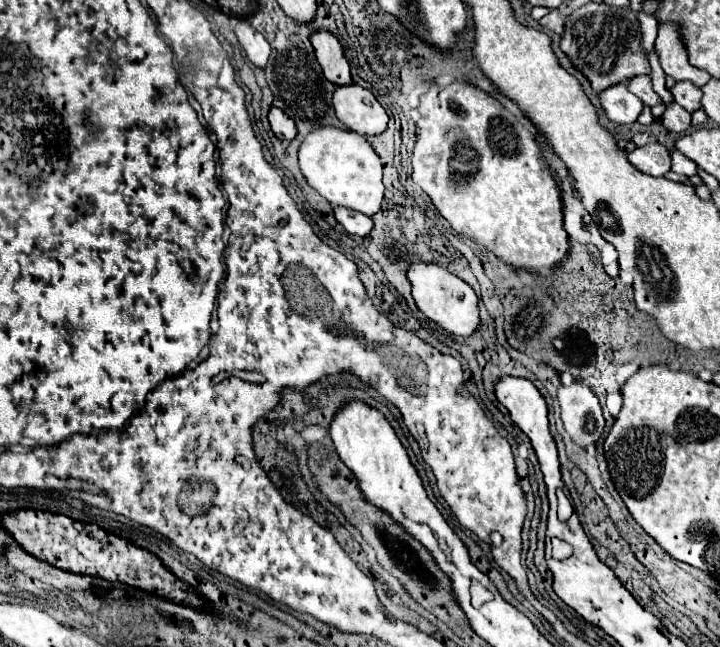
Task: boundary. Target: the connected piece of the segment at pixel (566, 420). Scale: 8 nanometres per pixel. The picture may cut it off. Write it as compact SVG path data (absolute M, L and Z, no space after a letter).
M573 381L569 387L561 387L557 393L561 405L563 427L579 447L595 445L603 433L605 419L599 399L581 381Z

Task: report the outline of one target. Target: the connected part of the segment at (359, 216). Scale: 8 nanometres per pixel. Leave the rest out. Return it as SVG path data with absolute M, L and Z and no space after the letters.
M333 207L333 215L345 227L345 231L351 233L351 235L367 237L373 229L371 217L367 217L363 213L357 213L357 211L351 211L351 209L345 209L345 207Z

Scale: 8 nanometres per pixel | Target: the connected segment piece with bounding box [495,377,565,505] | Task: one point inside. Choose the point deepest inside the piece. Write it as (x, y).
(528, 409)

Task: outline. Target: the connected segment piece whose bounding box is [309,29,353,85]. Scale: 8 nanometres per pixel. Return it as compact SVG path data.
M317 29L309 39L315 49L315 57L323 69L323 75L335 85L353 83L349 73L349 63L343 55L343 45L339 43L339 39L333 33L321 29Z

